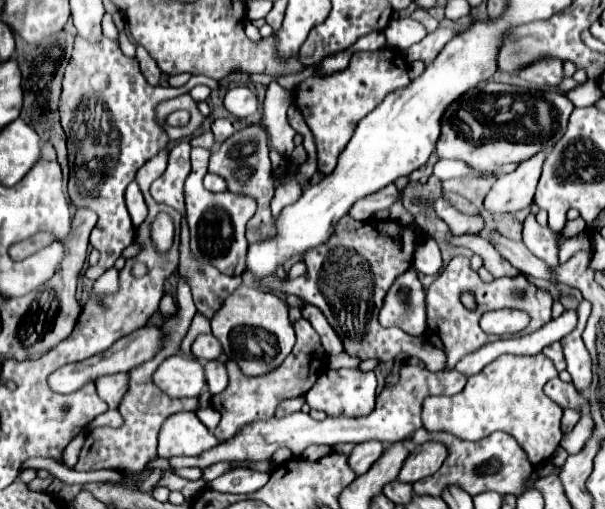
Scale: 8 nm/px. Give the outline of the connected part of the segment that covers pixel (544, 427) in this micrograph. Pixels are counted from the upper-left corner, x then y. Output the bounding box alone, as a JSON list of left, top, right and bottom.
[422,355,562,465]

